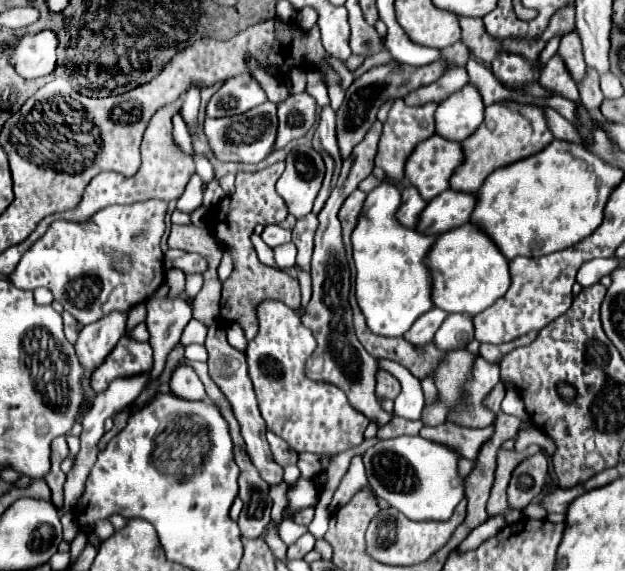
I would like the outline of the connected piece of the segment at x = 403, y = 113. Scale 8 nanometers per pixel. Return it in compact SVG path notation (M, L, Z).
M395 100L383 124L379 150L375 156L375 166L383 168L391 180L403 180L403 162L407 160L407 154L411 154L417 142L435 134L435 120L433 120L435 108L437 108L437 102L427 102L423 106L407 106L403 100Z

